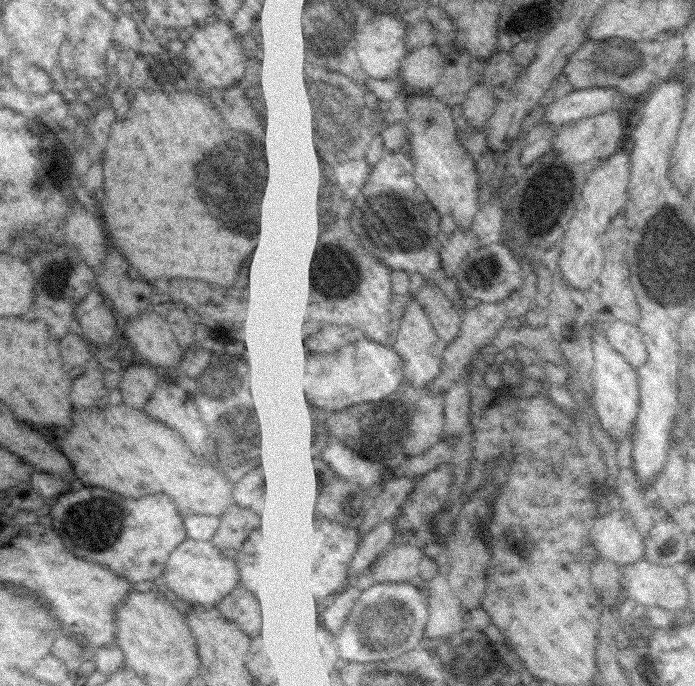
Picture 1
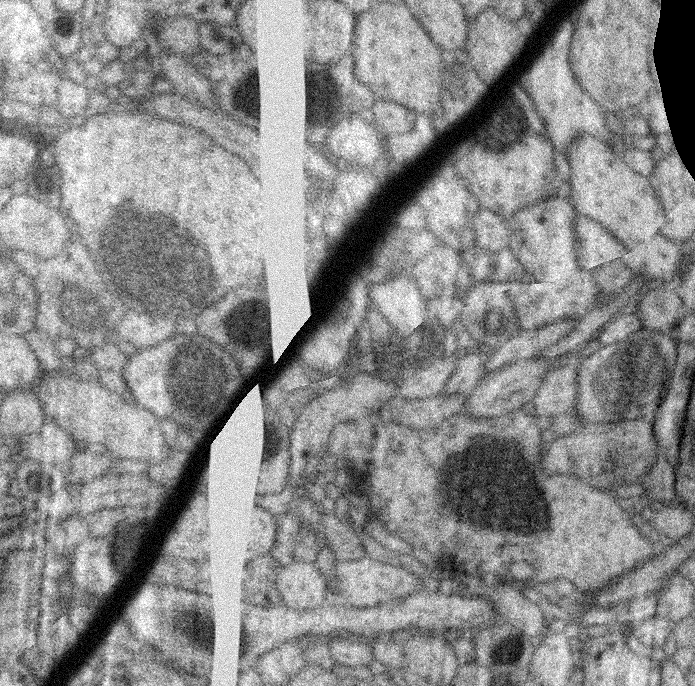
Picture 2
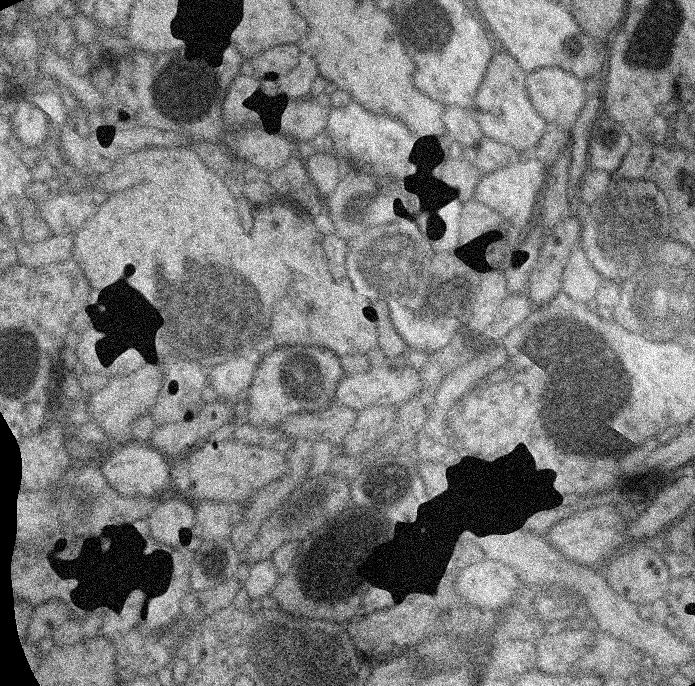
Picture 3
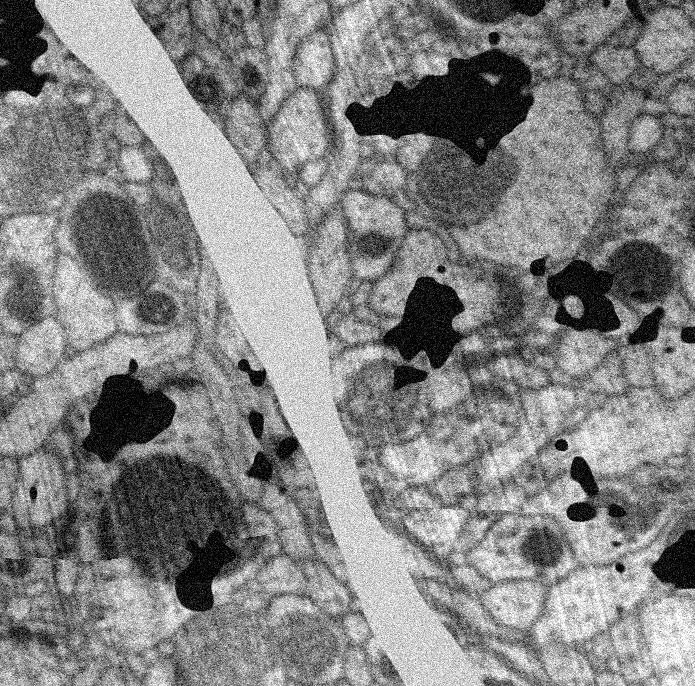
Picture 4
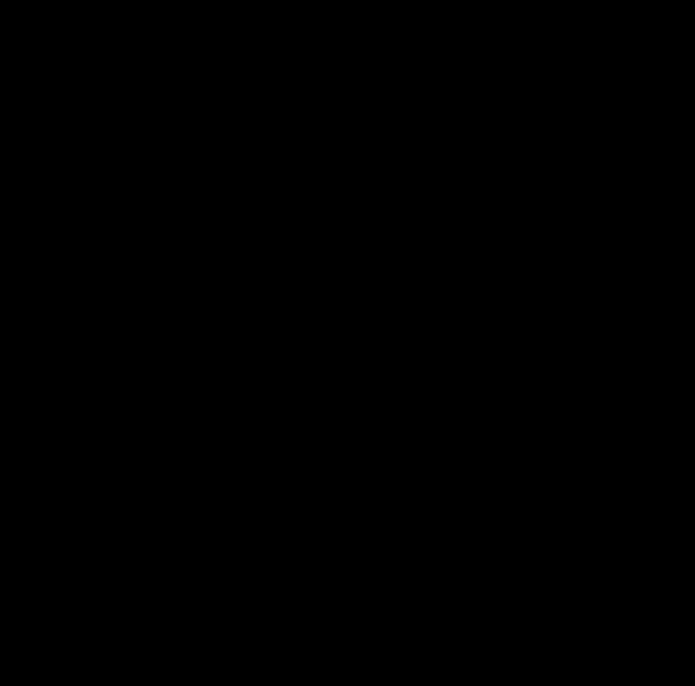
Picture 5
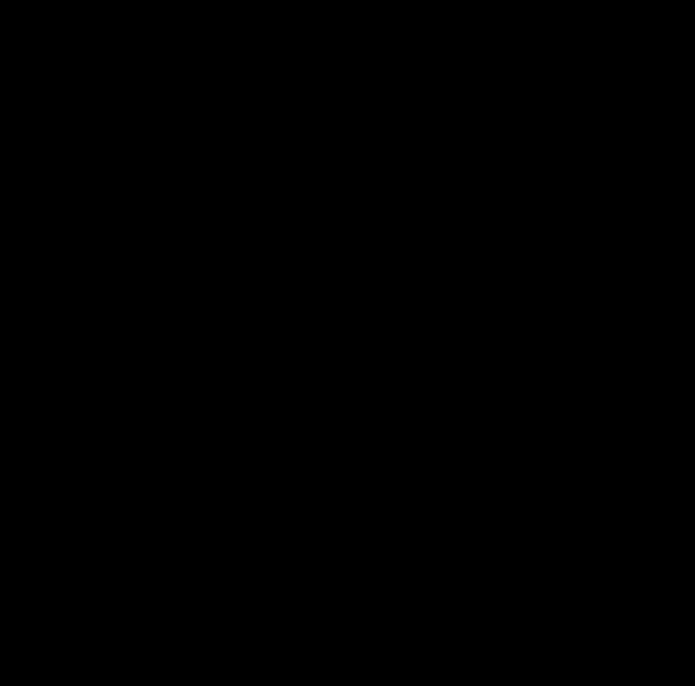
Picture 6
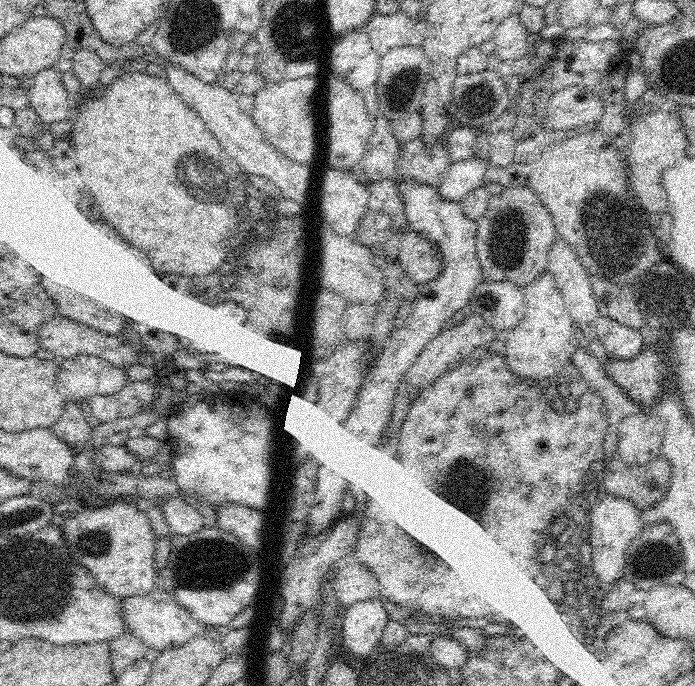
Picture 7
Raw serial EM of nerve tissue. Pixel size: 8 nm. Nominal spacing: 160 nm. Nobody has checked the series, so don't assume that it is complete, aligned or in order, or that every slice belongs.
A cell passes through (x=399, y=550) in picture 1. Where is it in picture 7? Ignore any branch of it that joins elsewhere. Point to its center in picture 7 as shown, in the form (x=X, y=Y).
(x=354, y=583)

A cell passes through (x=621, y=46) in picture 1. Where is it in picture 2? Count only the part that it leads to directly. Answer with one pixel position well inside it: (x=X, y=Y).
(x=51, y=647)

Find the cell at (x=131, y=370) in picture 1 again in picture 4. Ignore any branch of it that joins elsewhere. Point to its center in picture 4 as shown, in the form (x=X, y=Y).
(x=580, y=351)

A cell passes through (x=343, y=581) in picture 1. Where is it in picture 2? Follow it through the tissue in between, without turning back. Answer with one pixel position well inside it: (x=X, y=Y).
(x=545, y=293)

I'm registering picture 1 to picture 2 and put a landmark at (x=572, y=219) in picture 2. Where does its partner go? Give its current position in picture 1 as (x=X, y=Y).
(x=167, y=581)

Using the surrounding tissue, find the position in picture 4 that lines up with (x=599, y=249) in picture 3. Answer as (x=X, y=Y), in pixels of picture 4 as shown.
(x=300, y=613)

